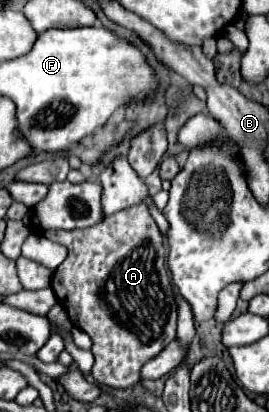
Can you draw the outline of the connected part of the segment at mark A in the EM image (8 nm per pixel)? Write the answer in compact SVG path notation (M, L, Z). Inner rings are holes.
M137 205L131 209L123 209L119 213L107 215L101 225L93 225L87 229L73 231L57 231L47 229L45 237L61 243L69 249L67 259L55 269L51 289L59 305L67 311L71 323L83 329L93 339L93 377L113 389L125 389L141 381L141 367L157 357L167 343L175 339L177 331L177 301L171 285L171 277L165 267L167 247L165 239L151 217L147 205Z

